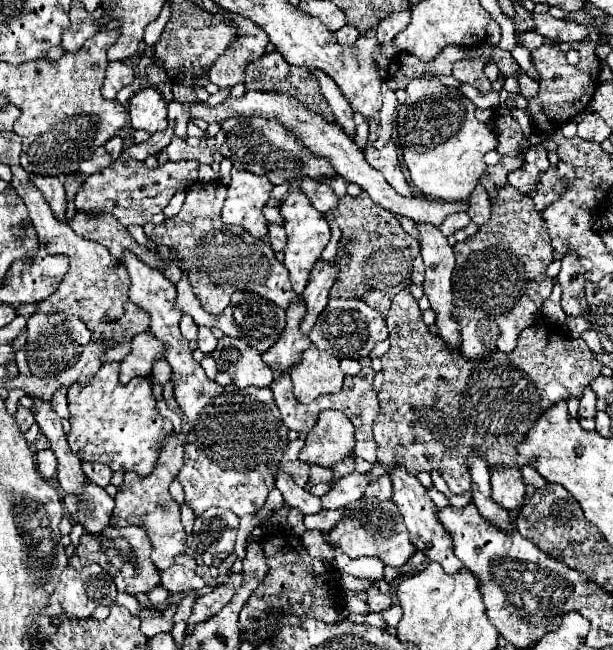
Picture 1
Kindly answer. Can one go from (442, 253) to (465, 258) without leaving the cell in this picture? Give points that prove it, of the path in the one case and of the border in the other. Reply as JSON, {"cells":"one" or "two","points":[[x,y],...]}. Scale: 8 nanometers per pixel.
{"cells":"two","points":[[453,247],[456,260],[455,269],[452,273],[452,295],[455,306],[454,318],[459,325],[461,338]]}

